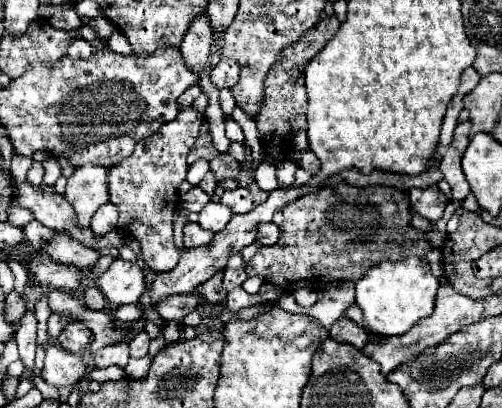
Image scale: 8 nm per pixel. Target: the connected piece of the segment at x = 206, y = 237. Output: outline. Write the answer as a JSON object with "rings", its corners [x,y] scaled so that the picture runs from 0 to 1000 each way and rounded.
{"rings":[[[371,547],[367,551],[367,600],[371,600],[371,610],[414,600],[422,591],[422,581],[426,581],[426,571],[406,566],[394,547]]]}

